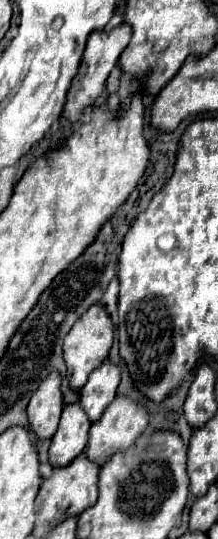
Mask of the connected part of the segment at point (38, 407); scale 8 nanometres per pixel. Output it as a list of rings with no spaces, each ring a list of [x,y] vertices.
[[[51,373],[43,385],[35,391],[35,397],[31,397],[27,405],[27,417],[31,431],[41,439],[51,439],[57,431],[61,411],[63,411],[63,399],[61,399],[61,379],[57,373]]]

